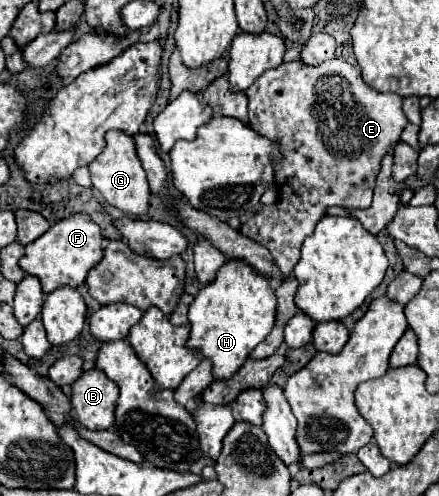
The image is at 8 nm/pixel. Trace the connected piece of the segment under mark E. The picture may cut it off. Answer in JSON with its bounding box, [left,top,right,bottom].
[240,60,408,274]

